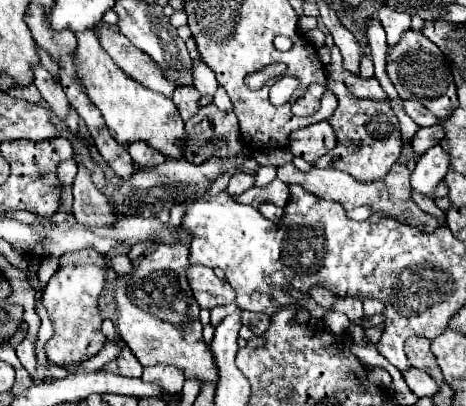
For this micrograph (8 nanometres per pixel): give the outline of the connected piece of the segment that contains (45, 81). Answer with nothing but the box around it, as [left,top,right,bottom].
[32,65,70,119]

